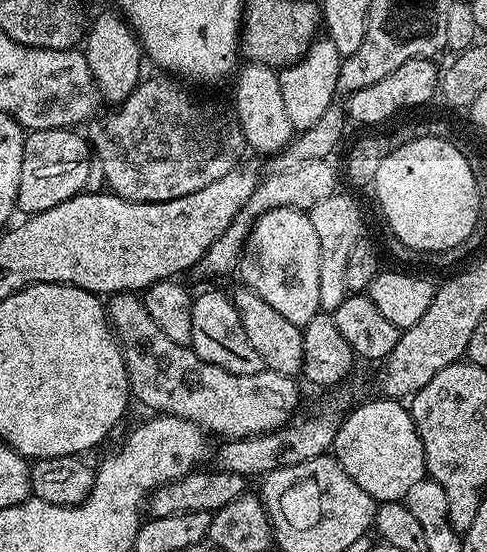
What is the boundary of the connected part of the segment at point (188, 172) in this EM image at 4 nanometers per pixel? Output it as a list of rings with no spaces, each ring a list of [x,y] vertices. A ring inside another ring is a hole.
[[[144,78],[135,92],[112,110],[115,111],[112,115],[105,116],[103,120],[99,120],[99,117],[92,118],[89,123],[89,143],[93,148],[98,170],[99,167],[103,170],[104,181],[111,186],[108,188],[114,194],[134,203],[173,201],[177,197],[197,193],[197,189],[213,185],[213,181],[225,177],[225,173],[240,166],[242,159],[239,158],[247,147],[243,130],[234,114],[227,112],[226,115],[221,108],[195,99],[189,88],[182,87],[187,85],[174,78],[159,78],[163,79]]]

